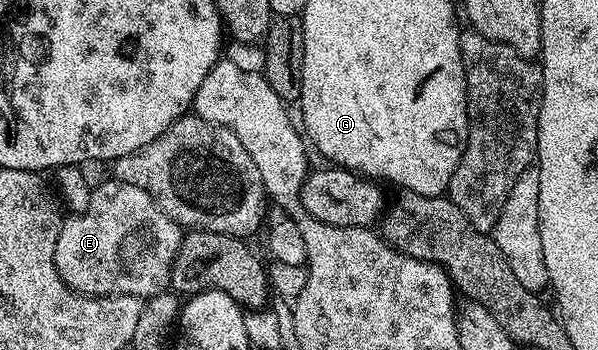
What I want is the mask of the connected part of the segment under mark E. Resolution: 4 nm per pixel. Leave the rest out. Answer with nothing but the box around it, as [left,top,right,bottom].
[55,179,185,299]

